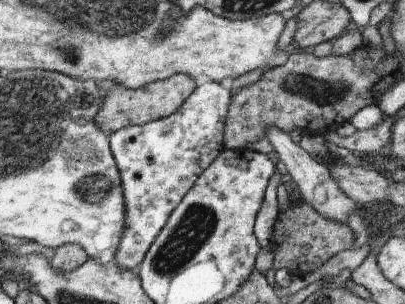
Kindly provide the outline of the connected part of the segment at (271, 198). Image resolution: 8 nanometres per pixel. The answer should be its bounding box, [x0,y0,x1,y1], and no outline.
[254,168,284,247]

